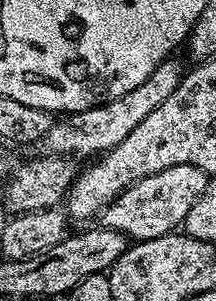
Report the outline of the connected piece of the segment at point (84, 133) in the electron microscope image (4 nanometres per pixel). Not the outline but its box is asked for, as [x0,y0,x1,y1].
[44,60,184,159]

